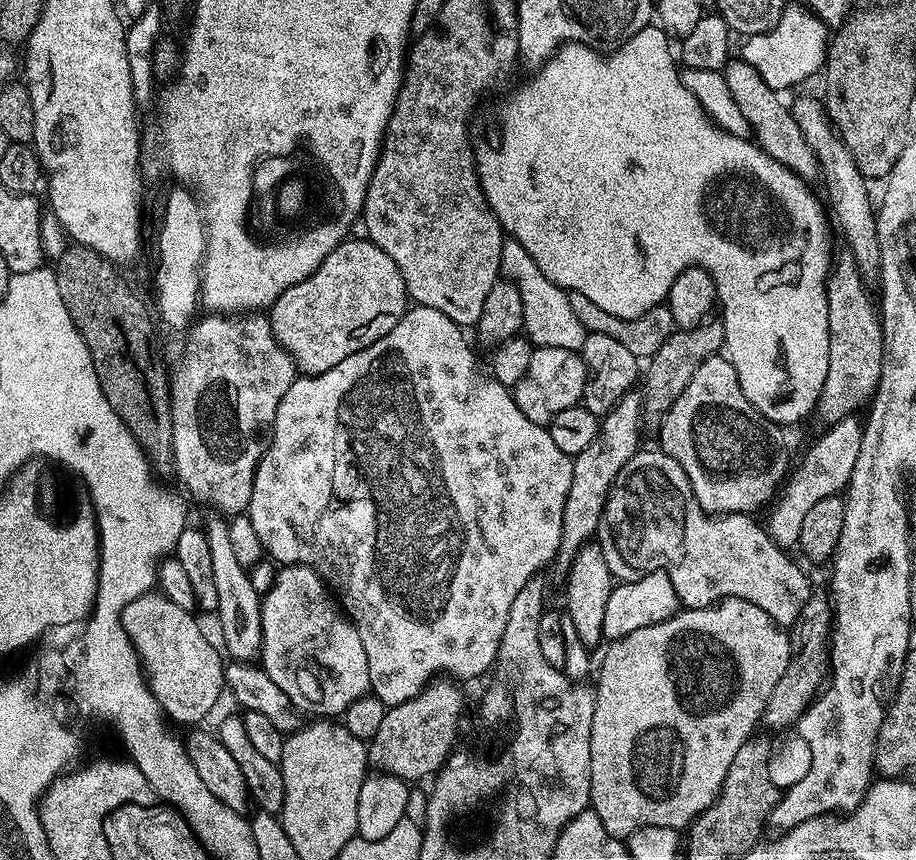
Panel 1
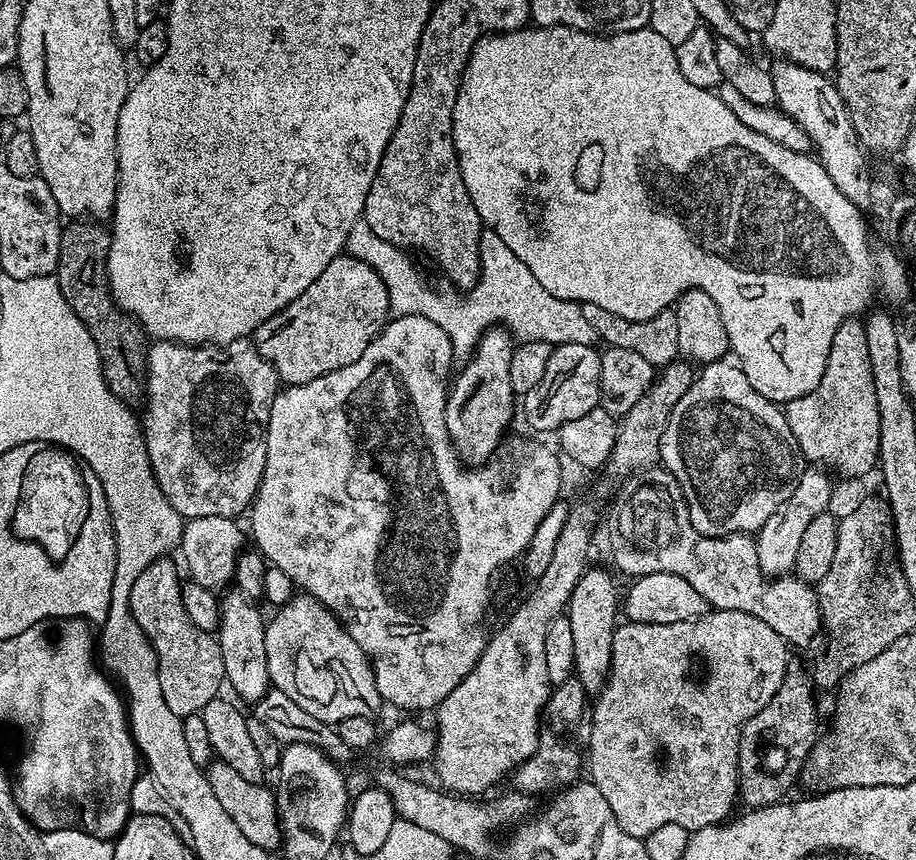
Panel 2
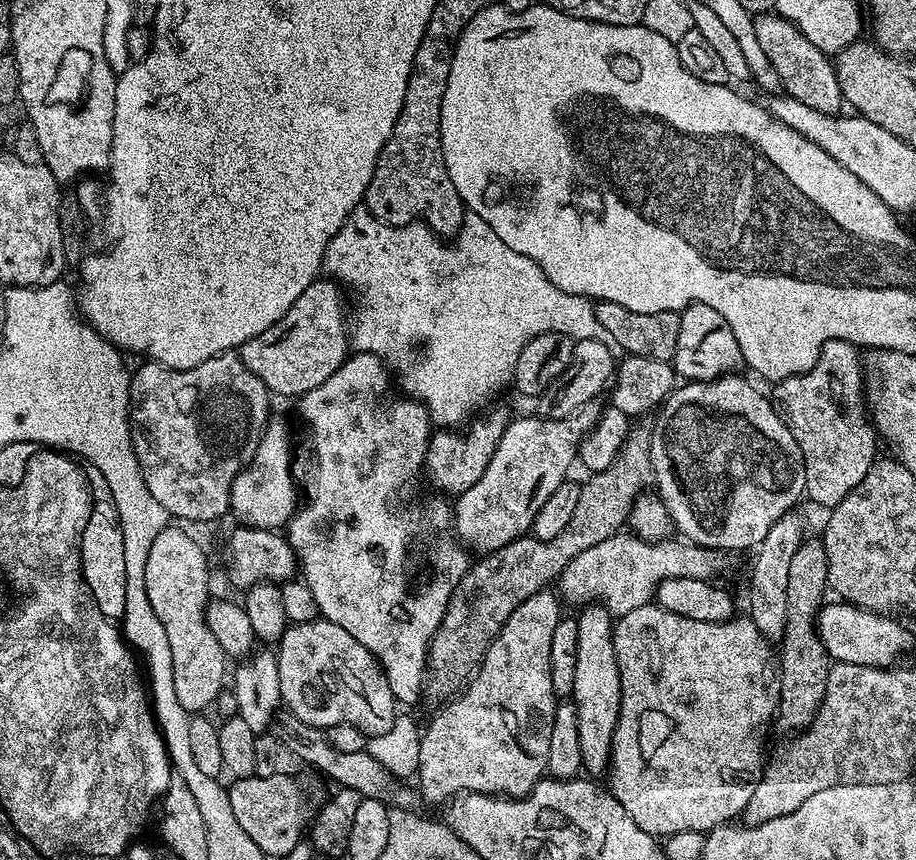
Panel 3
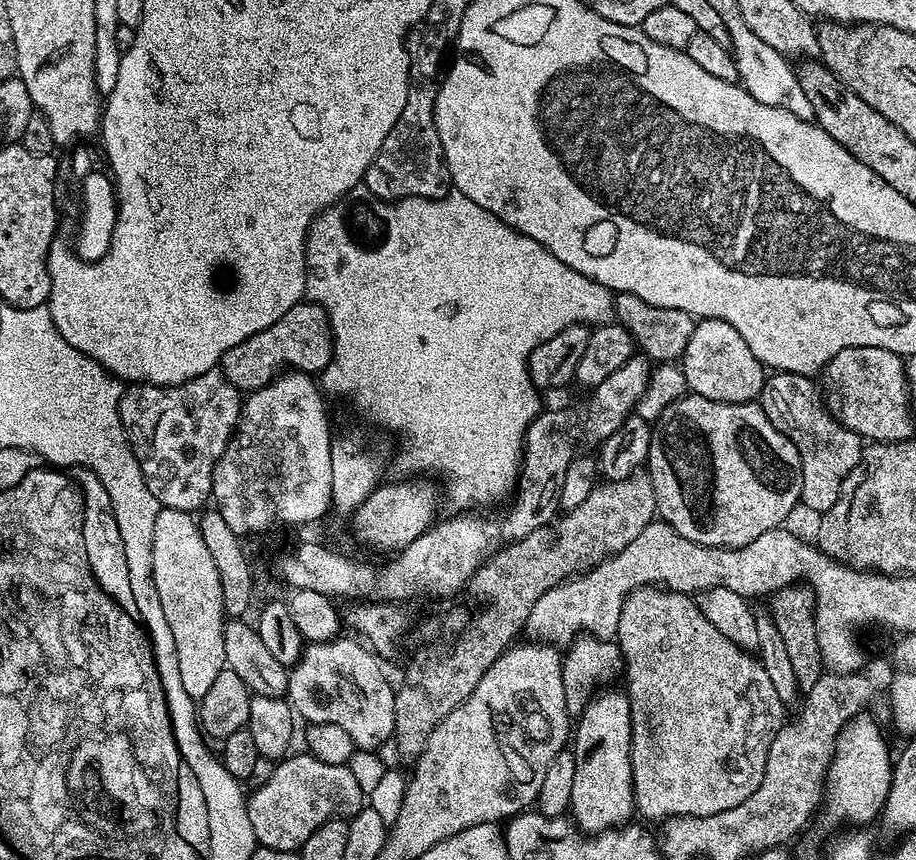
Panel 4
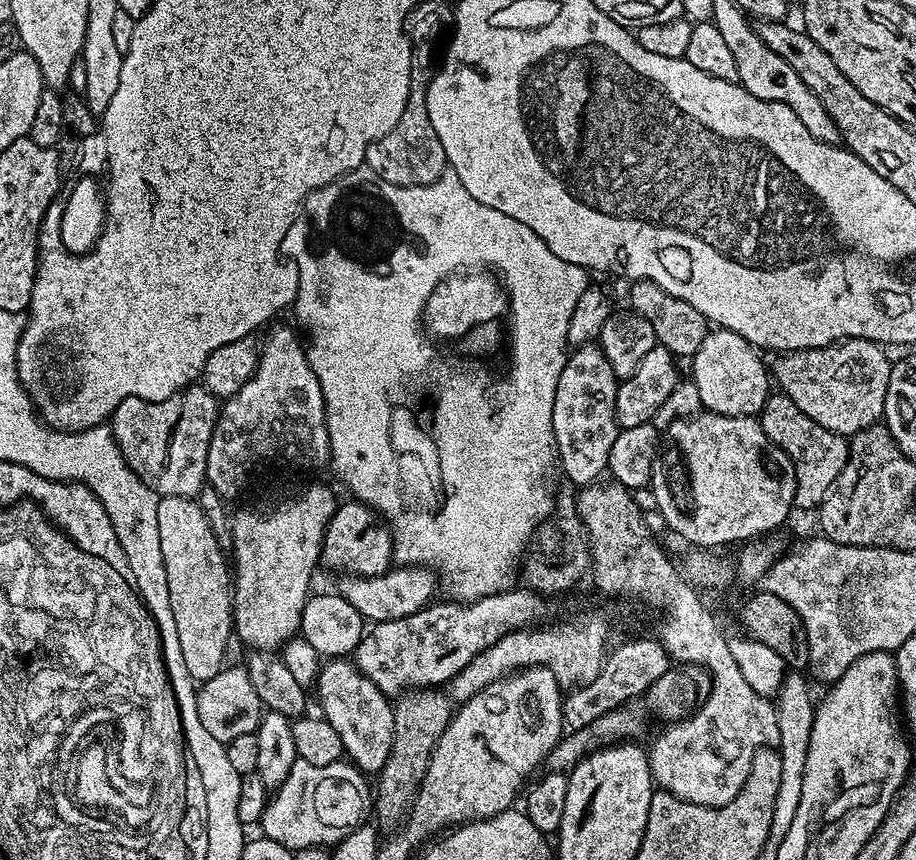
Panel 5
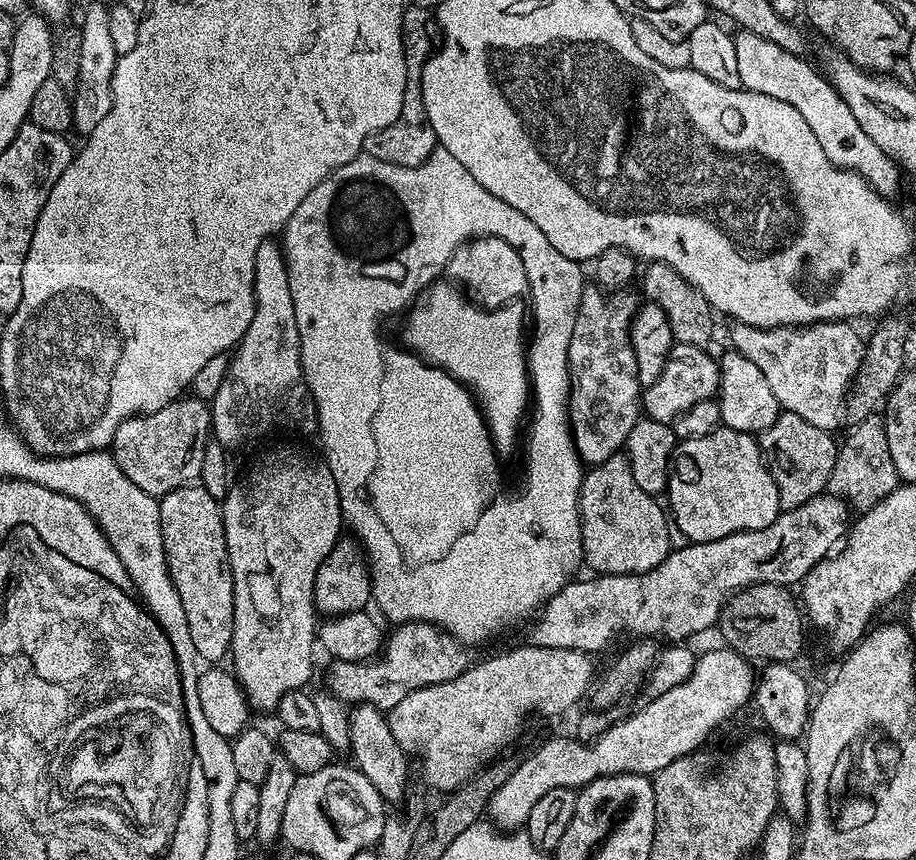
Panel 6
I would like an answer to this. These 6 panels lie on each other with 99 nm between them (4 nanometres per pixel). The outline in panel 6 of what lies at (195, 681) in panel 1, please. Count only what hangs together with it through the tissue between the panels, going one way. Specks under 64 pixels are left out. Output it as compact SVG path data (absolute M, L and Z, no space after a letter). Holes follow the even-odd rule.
M199 483L185 484L159 497L162 542L168 563L168 573L178 598L182 598L182 610L186 610L186 626L190 626L190 638L201 661L220 662L229 655L231 632L234 630L234 582L227 556L226 534L223 528L221 501L215 500Z

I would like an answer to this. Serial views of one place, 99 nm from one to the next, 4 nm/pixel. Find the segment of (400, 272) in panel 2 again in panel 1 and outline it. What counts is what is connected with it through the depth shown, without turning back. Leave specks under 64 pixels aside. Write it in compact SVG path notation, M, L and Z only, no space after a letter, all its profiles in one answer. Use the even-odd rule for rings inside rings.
M505 239L500 262L502 272L507 279L513 281L520 292L522 298L522 314L524 315L523 331L528 340L533 345L542 348L570 348L579 350L584 344L585 331L582 322L574 315L574 310L570 310L568 292L559 288L526 254L526 246L522 246L517 240Z

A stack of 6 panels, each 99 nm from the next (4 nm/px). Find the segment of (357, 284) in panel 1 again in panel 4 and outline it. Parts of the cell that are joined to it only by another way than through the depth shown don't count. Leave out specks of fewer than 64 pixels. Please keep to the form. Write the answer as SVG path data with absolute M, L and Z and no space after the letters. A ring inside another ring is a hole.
M301 302L286 310L286 314L282 314L282 318L274 322L274 326L226 350L218 368L234 387L247 394L271 383L285 370L320 374L331 361L332 327L326 310L320 304Z

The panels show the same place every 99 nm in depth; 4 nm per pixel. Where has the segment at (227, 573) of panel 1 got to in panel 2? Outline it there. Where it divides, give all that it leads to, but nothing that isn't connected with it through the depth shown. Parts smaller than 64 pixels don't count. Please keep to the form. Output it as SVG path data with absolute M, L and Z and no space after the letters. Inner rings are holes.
M239 590L229 591L220 601L218 639L226 684L229 689L232 687L237 692L235 695L248 706L255 705L272 687L270 662L266 662L266 616L256 607L257 605L247 600Z

